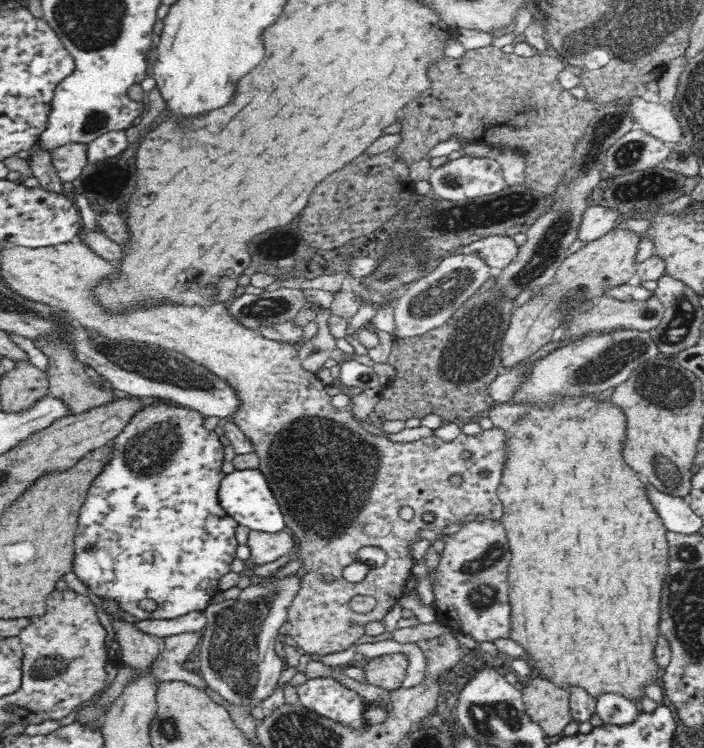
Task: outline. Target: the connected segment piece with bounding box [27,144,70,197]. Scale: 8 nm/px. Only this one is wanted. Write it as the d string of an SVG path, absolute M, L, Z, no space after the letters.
M40 144L36 145L34 148L36 148L36 152L31 154L30 158L27 160L31 176L39 180L39 186L41 188L70 197L70 195L62 190L62 180L54 167L51 158L51 150L45 148L45 146L40 146Z

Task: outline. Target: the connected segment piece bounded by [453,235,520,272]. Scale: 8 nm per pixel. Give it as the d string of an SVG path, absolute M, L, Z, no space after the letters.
M490 235L458 248L453 254L472 254L480 258L493 272L509 266L520 252L512 237Z

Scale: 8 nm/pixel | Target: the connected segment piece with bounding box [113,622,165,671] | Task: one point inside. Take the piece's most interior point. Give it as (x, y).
(138, 649)

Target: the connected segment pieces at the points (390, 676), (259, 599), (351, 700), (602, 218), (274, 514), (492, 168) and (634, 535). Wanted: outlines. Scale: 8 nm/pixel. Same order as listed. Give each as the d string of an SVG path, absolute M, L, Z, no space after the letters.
M387 652L386 654L370 659L366 668L366 679L372 686L379 686L386 690L394 690L402 687L409 666L406 653Z
M293 575L269 585L246 587L236 598L210 604L203 611L207 622L197 661L201 676L208 687L236 708L250 711L276 690L284 664L274 645L281 639L280 626L288 620L286 608L299 589L299 579Z
M325 676L312 678L295 691L299 704L306 710L350 730L362 732L366 728L364 712L371 702L340 680Z
M602 206L587 208L578 225L576 240L584 244L598 240L616 226L614 220L618 215L620 215L619 212L602 208Z
M234 469L222 478L218 494L219 505L238 524L256 532L275 533L284 530L282 513L266 477L258 469Z
M462 156L458 160L448 161L446 164L432 169L429 173L429 183L435 195L446 201L468 201L497 194L507 188L507 183L500 164L491 157Z
M590 398L558 400L552 407L494 404L488 409L487 417L493 422L494 427L502 428L508 433L508 442L510 442L510 452L506 450L506 464L498 486L498 496L504 504L500 521L512 552L512 560L507 570L508 601L510 601L509 639L524 650L524 656L521 658L529 668L534 668L538 674L542 674L546 680L550 680L562 690L568 690L572 686L582 688L584 692L588 692L588 696L596 700L602 694L622 694L632 702L646 698L644 689L648 686L656 686L662 676L662 670L656 662L656 638L660 636L656 628L660 622L660 590L669 569L669 546L664 538L664 524L656 516L656 512L652 512L650 502L646 502L644 490L640 488L642 482L638 474L630 470L620 458L620 444L626 430L626 417L618 407L614 408L612 403L596 404Z

